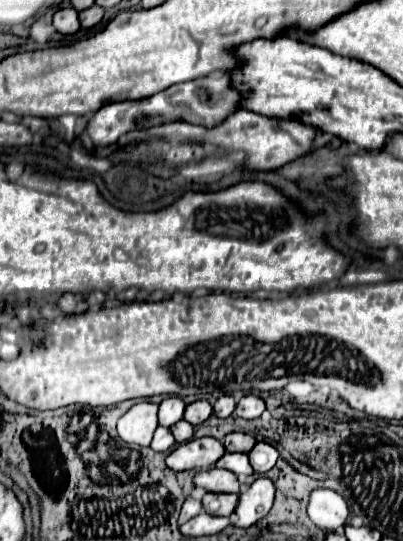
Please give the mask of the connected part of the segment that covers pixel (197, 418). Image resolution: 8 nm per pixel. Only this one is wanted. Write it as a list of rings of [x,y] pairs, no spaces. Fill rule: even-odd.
[[[195,400],[195,402],[187,404],[187,408],[185,408],[185,420],[189,424],[197,426],[197,424],[203,424],[211,416],[211,412],[213,412],[213,408],[211,408],[211,404],[207,400]]]

